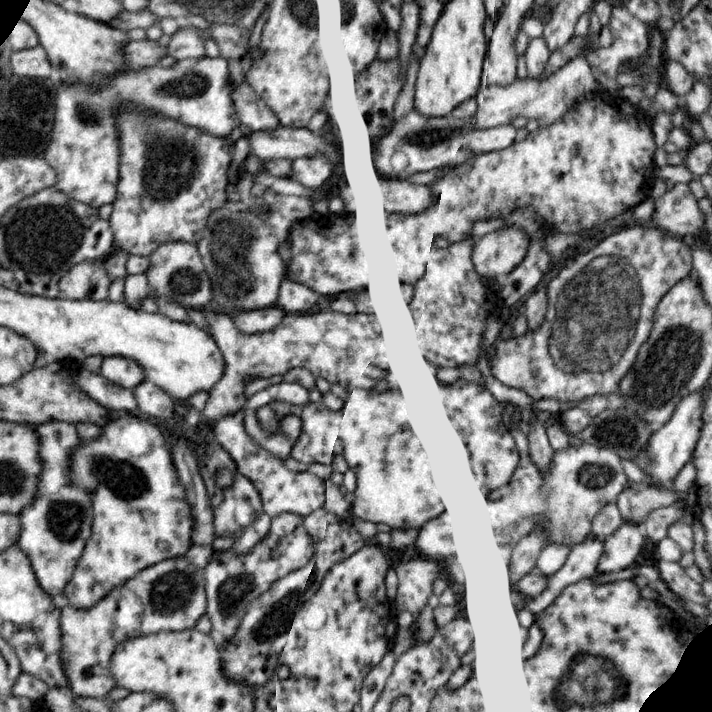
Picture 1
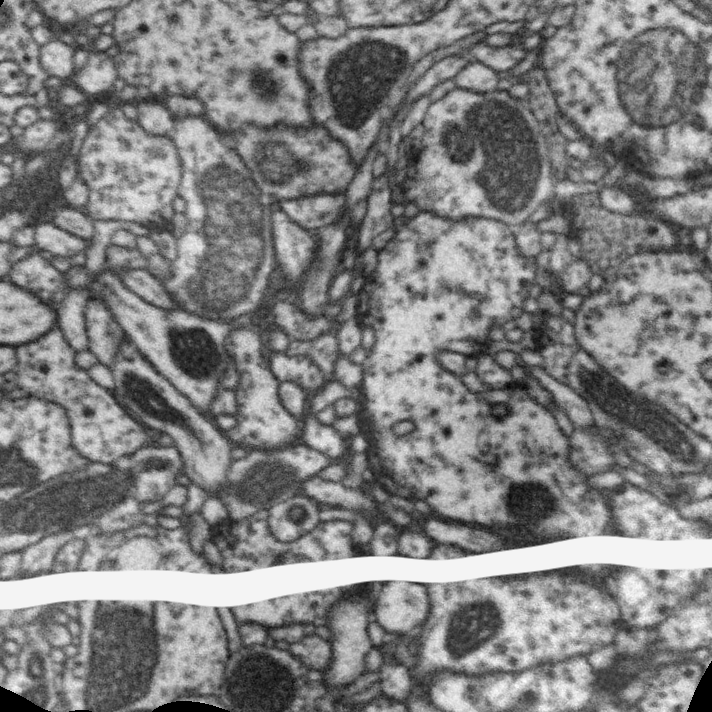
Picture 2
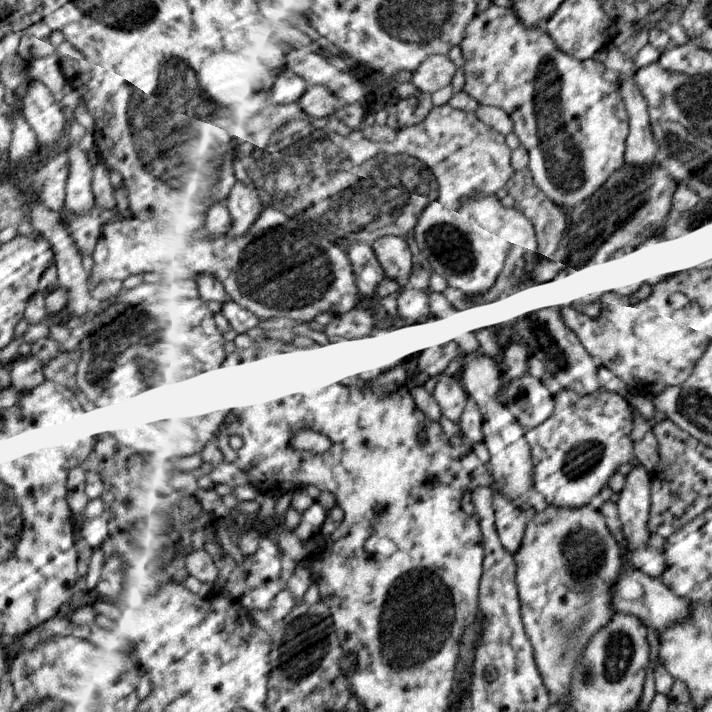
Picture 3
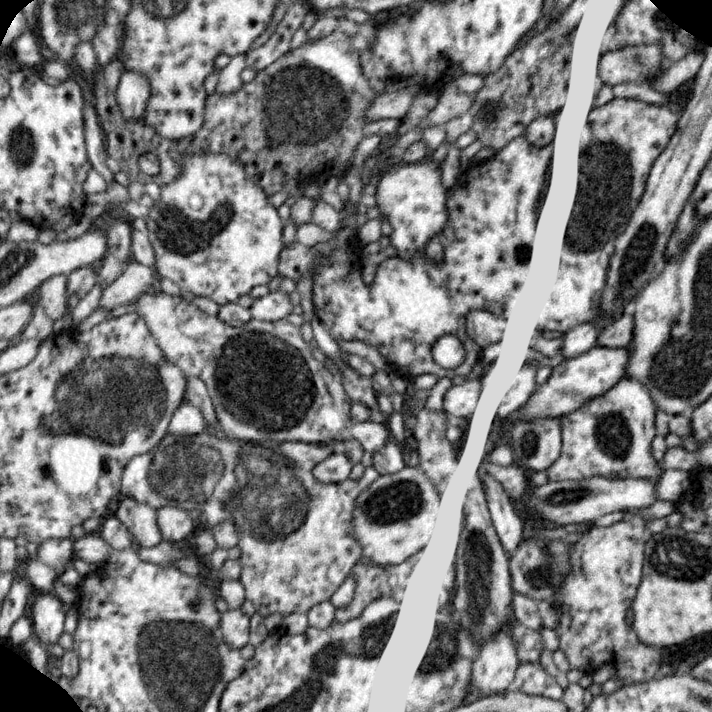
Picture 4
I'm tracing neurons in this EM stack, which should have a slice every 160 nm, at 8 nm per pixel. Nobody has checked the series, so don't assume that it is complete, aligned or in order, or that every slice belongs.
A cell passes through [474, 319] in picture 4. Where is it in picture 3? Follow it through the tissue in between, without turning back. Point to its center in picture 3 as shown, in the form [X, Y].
[509, 701]

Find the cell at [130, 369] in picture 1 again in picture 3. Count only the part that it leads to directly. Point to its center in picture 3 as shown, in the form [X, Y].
[565, 567]

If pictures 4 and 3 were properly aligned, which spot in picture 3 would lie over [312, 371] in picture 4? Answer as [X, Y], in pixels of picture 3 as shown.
[320, 308]

